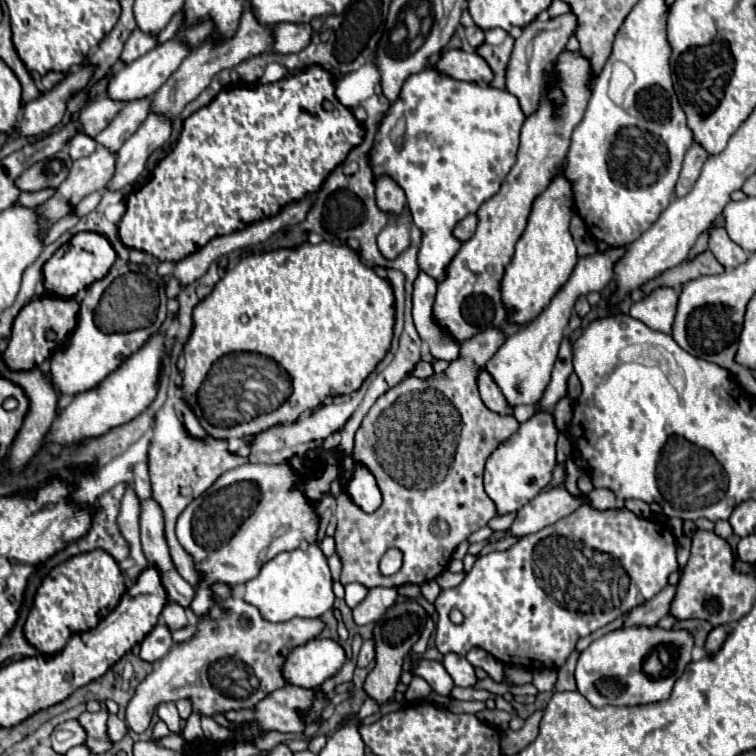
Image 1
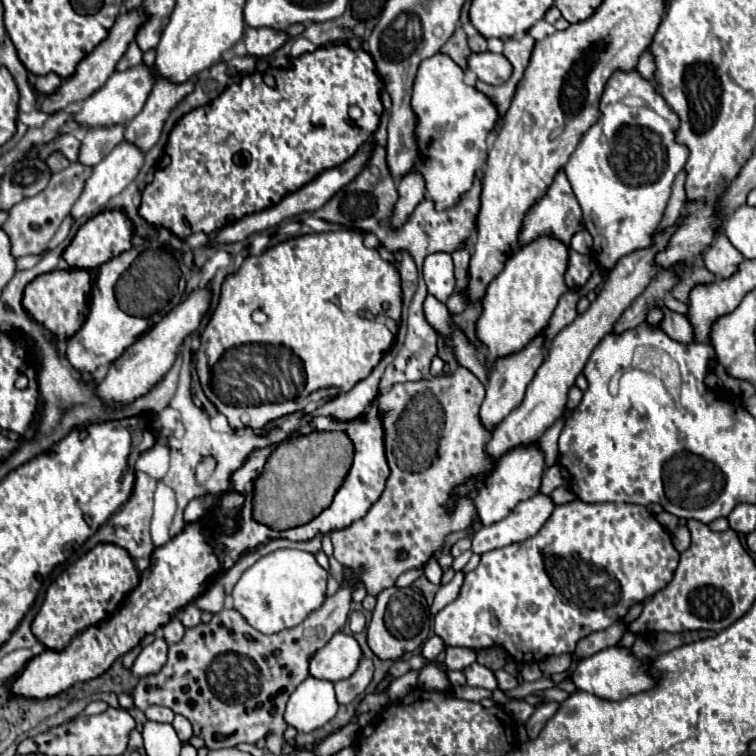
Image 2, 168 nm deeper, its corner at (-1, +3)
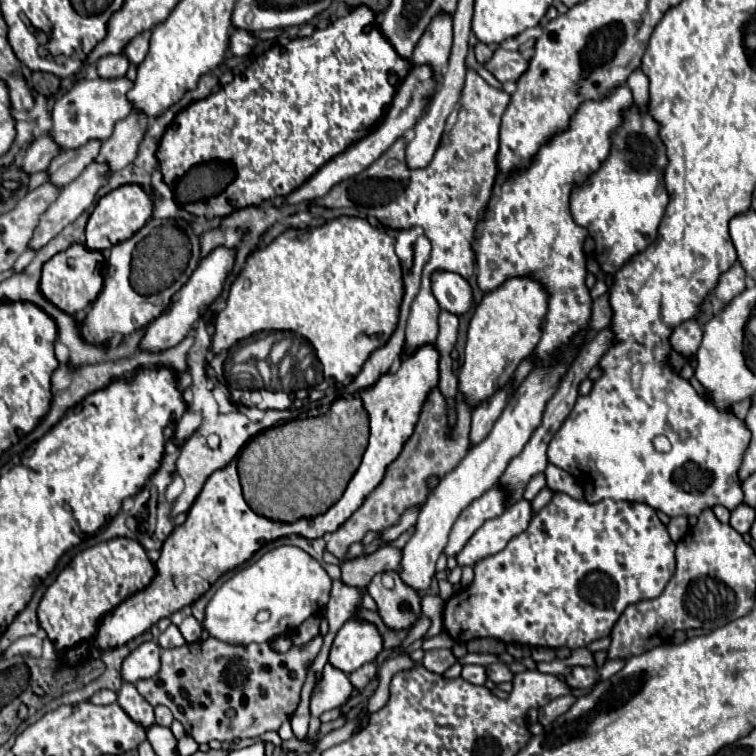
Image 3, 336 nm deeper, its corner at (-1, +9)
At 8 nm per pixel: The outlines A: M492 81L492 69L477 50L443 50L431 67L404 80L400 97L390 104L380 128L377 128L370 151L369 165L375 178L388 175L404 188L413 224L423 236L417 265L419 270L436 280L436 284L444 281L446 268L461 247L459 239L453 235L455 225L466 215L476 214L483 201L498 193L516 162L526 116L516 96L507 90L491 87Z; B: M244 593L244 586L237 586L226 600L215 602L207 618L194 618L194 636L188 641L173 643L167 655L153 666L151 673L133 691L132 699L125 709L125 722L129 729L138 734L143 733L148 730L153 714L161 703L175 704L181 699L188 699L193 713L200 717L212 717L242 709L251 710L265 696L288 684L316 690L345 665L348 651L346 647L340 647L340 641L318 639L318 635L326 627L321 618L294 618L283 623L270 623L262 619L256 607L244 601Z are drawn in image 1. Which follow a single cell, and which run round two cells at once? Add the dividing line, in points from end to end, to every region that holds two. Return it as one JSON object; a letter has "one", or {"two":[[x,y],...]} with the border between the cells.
{"A":{"two":[[432,65],[441,72],[459,80],[468,80],[490,86]]},"B":{"two":[[317,638],[296,646],[285,658],[282,674],[289,683]]}}

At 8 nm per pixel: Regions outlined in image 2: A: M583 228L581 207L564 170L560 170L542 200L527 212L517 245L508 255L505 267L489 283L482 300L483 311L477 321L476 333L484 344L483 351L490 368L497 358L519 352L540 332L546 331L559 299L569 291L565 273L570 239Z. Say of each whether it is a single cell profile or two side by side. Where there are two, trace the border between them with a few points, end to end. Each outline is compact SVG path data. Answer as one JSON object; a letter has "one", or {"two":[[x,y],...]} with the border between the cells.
{"A":{"two":[[568,246],[554,235],[541,233],[526,243],[522,243],[512,251]]}}

